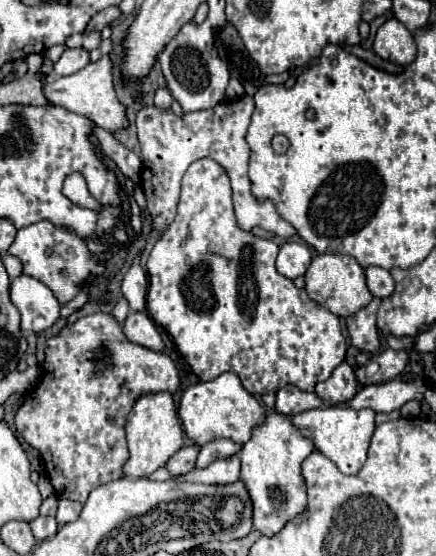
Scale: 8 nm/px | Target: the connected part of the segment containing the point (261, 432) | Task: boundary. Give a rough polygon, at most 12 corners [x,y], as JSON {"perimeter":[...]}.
{"perimeter":[[267,412],[241,448],[253,524],[265,536],[303,512],[293,420]]}

